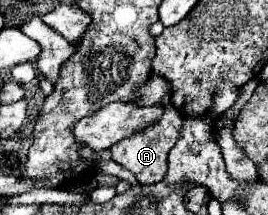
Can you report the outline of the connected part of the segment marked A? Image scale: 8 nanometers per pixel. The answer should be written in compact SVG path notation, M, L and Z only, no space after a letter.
M164 106L164 114L160 116L160 122L154 122L152 126L146 126L140 130L140 134L132 134L132 138L124 138L124 142L118 142L112 146L110 154L112 160L122 164L126 170L130 170L140 186L150 186L156 182L162 182L168 170L168 152L176 144L176 138L180 136L182 130L182 116L174 110L174 106Z

